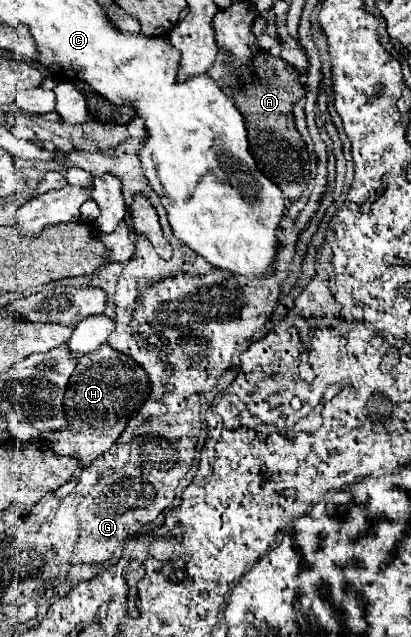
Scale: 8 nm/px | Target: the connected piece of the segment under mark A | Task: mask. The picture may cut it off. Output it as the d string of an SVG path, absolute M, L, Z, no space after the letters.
M256 51L252 57L252 67L254 79L246 83L246 93L238 93L234 105L246 121L250 153L256 165L272 183L282 189L290 201L296 201L306 189L308 151L294 127L292 105L298 103L306 91L300 83L300 75L296 75L294 67L288 65L282 57L274 57L268 51Z

